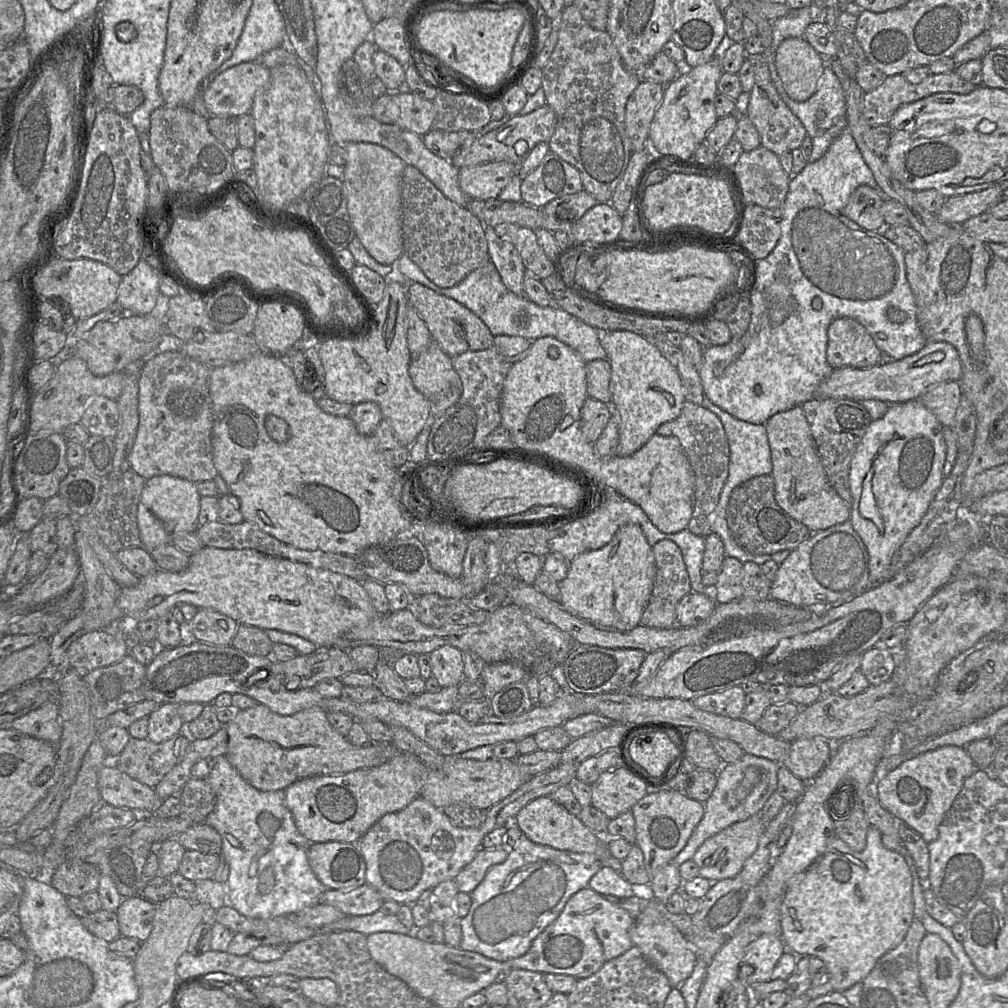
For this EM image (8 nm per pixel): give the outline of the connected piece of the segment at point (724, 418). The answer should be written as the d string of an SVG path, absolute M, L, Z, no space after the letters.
M705 393L701 406L714 413L720 419L727 437L730 451L728 477L721 491L717 506L714 511L709 515L709 525L711 532L716 533L720 537L724 544L725 554L728 557L734 557L743 564L746 562L754 562L758 565L762 565L766 561L772 560L780 565L789 556L791 550L782 550L774 554L750 554L744 549L742 549L733 540L726 521L726 509L732 490L736 486L753 477L761 475L771 475L772 473L772 462L767 432L766 430L763 430L762 424L751 424L745 421L738 420L735 417L731 416L715 404L713 404L710 399L705 395Z

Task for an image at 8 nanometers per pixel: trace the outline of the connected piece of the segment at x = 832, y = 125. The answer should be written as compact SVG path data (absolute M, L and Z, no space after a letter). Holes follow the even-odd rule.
M775 62L774 65L769 64L769 72L779 96L799 118L812 140L812 152L808 158L808 163L817 161L827 152L832 142L848 127L846 100L838 77L827 64L817 91L807 101L797 102L787 95L782 80L777 73ZM819 109L824 110L826 113L823 120L817 120L816 118L816 112Z

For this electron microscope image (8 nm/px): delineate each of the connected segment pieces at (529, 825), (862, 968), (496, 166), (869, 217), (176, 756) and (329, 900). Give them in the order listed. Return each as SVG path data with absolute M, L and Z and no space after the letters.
M551 796L531 801L516 814L514 820L530 841L558 850L595 854L600 841L600 835L586 827L578 817L569 813Z
M874 826L868 828L866 847L861 852L852 850L839 838L833 838L815 863L787 882L780 907L781 938L786 951L799 957L822 960L832 975L834 991L843 993L862 982L878 959L904 939L914 919L912 887L912 875L906 860L883 845L882 834Z
M506 161L462 167L458 173L459 186L472 199L496 199L517 175L517 168L518 165Z
M859 186L851 194L844 214L866 230L883 230L886 224L881 207L885 198L879 189Z
M186 730L161 743L130 737L121 754L113 760L114 765L132 779L154 788L182 760L191 741Z
M367 883L355 889L340 891L326 889L319 899L320 904L338 908L345 916L364 916L380 910L384 899Z

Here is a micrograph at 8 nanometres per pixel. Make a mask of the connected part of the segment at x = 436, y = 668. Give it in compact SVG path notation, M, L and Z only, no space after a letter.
M444 645L430 653L431 675L439 686L449 687L459 685L463 677L463 652L456 647Z

